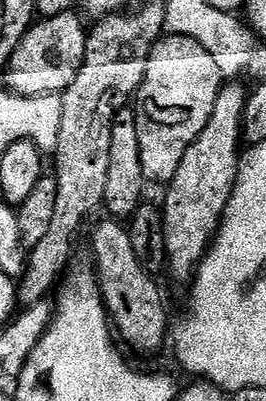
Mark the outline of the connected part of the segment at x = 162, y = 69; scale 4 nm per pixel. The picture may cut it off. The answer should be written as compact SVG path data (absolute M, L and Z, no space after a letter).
M168 34L150 52L144 79L138 91L140 106L136 110L138 148L142 150L142 172L149 183L171 182L186 148L198 140L202 128L214 112L214 100L222 85L222 75L214 56L198 40L181 34Z

